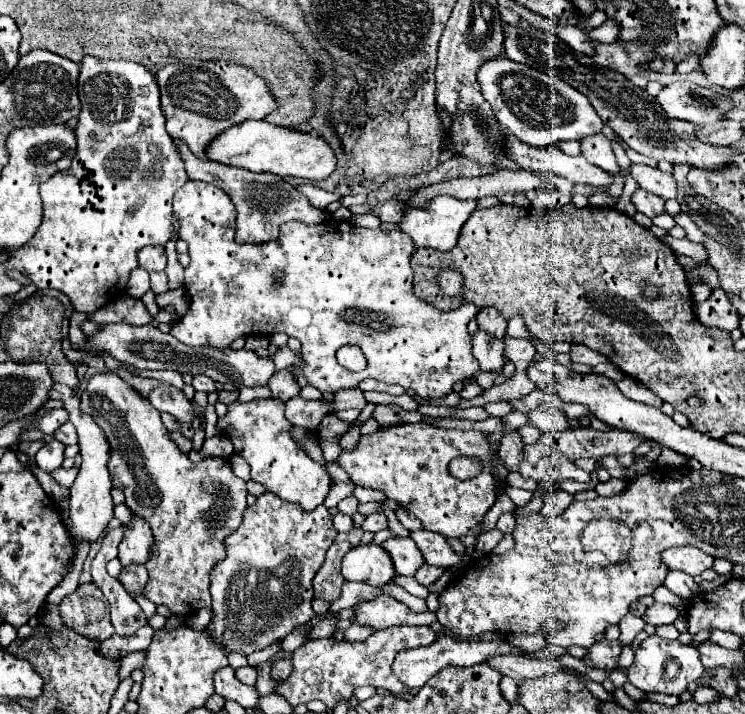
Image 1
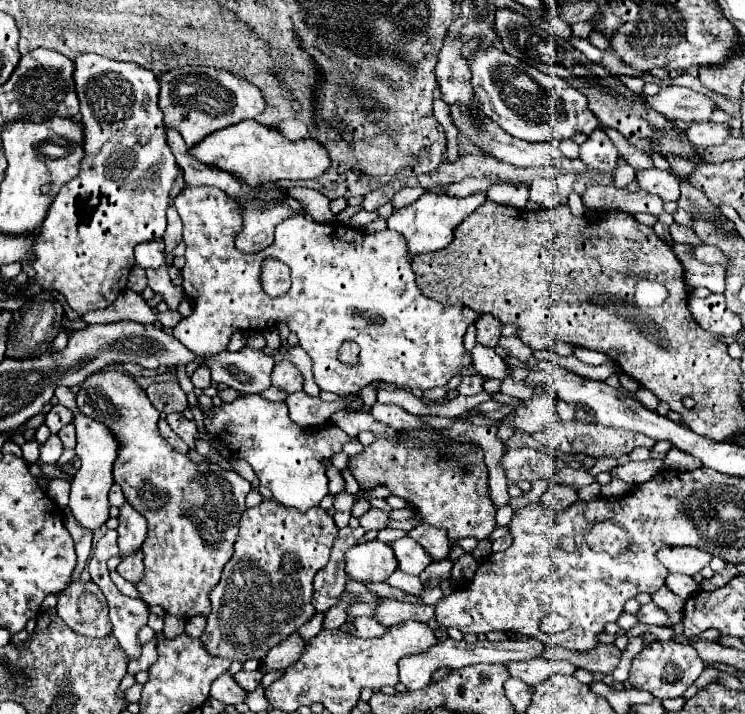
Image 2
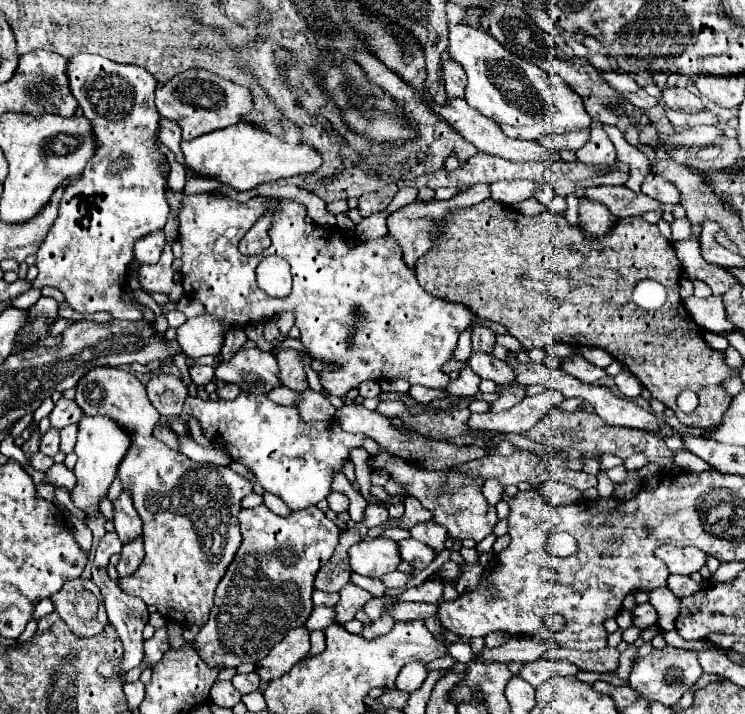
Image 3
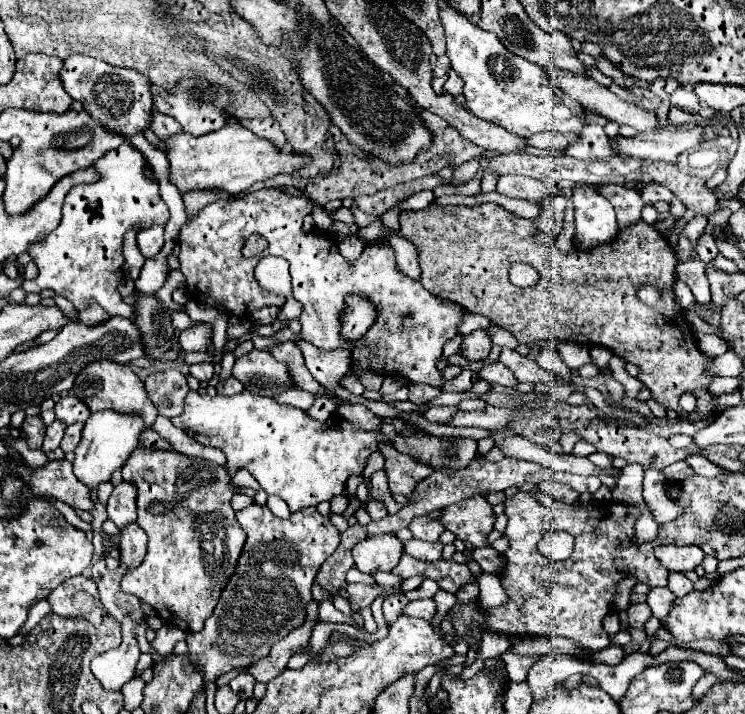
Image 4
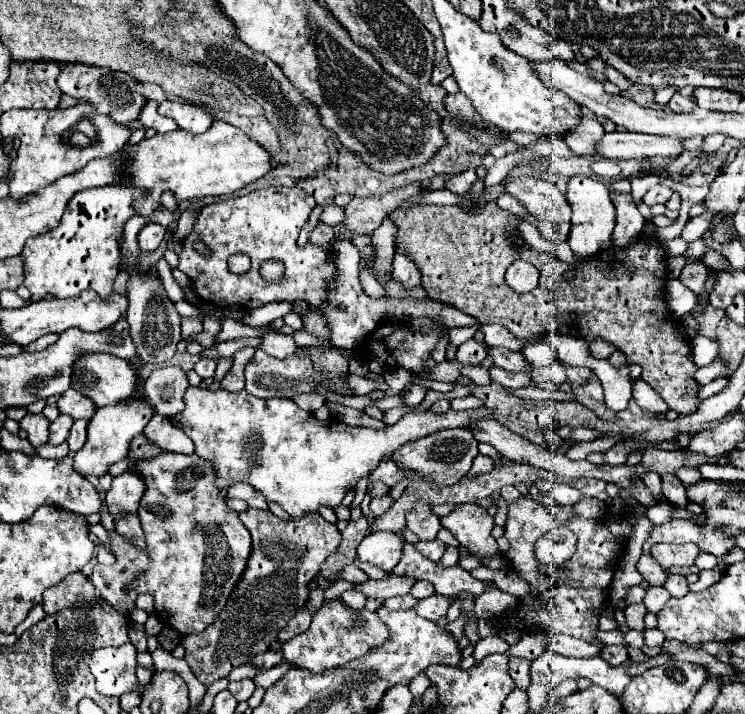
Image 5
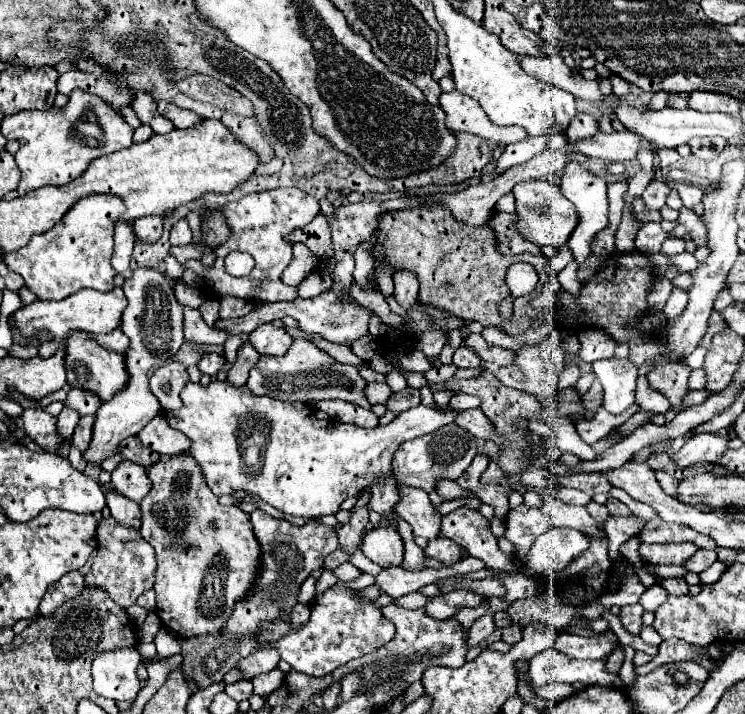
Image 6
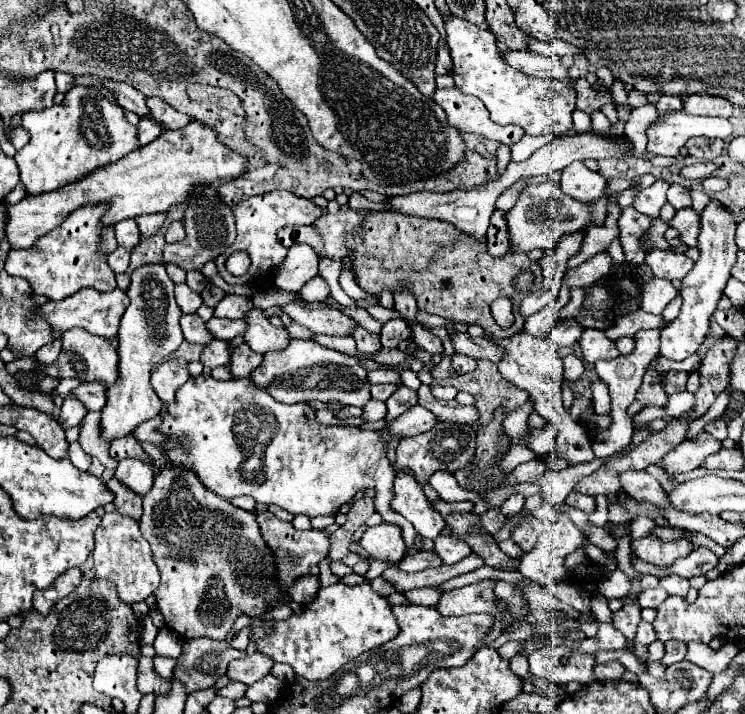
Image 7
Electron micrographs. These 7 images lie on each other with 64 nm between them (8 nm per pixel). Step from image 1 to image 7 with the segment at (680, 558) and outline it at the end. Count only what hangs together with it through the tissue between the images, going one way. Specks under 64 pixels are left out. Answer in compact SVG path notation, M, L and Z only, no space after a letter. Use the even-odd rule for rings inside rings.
M640 538L640 540L632 542L632 550L644 562L660 564L660 566L670 566L678 558L688 556L694 550L694 544L690 540L660 542L660 540L652 540L652 538Z

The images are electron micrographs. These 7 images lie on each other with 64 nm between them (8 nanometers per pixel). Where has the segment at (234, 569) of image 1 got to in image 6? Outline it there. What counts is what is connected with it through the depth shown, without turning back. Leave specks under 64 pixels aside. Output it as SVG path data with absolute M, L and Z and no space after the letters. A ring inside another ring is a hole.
M254 510L248 514L254 536L260 544L260 568L256 572L254 584L248 590L248 594L234 604L232 616L226 620L222 634L210 636L192 636L182 642L182 670L196 680L200 688L206 688L214 682L222 682L224 674L232 670L236 662L250 656L258 646L258 638L262 628L258 628L262 622L276 622L280 620L282 612L292 612L292 608L298 604L298 594L302 582L312 576L312 572L322 570L324 558L338 548L338 536L336 528L326 526L318 520L306 520L304 526L290 524L288 520L272 518L270 514L262 510Z

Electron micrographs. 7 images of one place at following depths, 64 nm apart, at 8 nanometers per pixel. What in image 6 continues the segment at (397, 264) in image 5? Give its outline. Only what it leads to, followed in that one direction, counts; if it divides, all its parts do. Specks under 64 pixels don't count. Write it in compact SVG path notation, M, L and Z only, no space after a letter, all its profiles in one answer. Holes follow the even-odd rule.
M404 268L394 272L394 298L404 310L408 310L418 300L418 286L418 276L414 272Z

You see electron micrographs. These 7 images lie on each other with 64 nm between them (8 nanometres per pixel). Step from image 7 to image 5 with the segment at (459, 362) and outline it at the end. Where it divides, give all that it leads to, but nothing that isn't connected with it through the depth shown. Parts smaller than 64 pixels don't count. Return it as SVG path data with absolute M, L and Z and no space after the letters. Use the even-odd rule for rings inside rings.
M470 338L456 350L456 358L460 364L480 364L488 356L486 342L480 342L476 338Z

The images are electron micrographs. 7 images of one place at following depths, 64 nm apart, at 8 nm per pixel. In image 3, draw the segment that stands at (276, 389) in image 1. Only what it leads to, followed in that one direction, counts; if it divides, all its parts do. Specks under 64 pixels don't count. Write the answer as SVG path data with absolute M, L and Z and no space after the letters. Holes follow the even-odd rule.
M280 350L276 354L276 360L278 360L278 380L282 386L290 388L290 390L306 390L308 384L306 384L306 372L302 368L302 362L300 362L300 356L298 356L298 350Z

